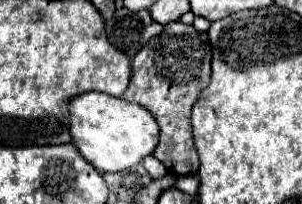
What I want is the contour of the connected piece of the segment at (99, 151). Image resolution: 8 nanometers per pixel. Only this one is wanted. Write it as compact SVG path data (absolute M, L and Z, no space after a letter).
M83 92L73 96L69 102L69 126L73 146L77 146L81 156L101 174L123 172L143 162L143 158L155 150L159 140L157 122L145 108L103 92Z

